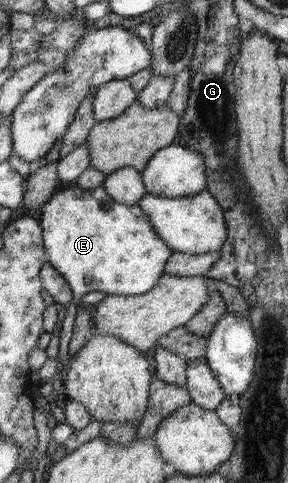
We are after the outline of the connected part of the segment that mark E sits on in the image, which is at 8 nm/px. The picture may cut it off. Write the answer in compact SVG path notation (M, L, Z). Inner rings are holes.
M76 184L62 185L38 215L43 226L42 241L47 263L64 277L79 304L83 294L94 291L104 291L107 295L146 295L164 276L167 260L174 254L172 248L156 235L152 222L139 205L120 204L112 200L103 187L84 190Z

